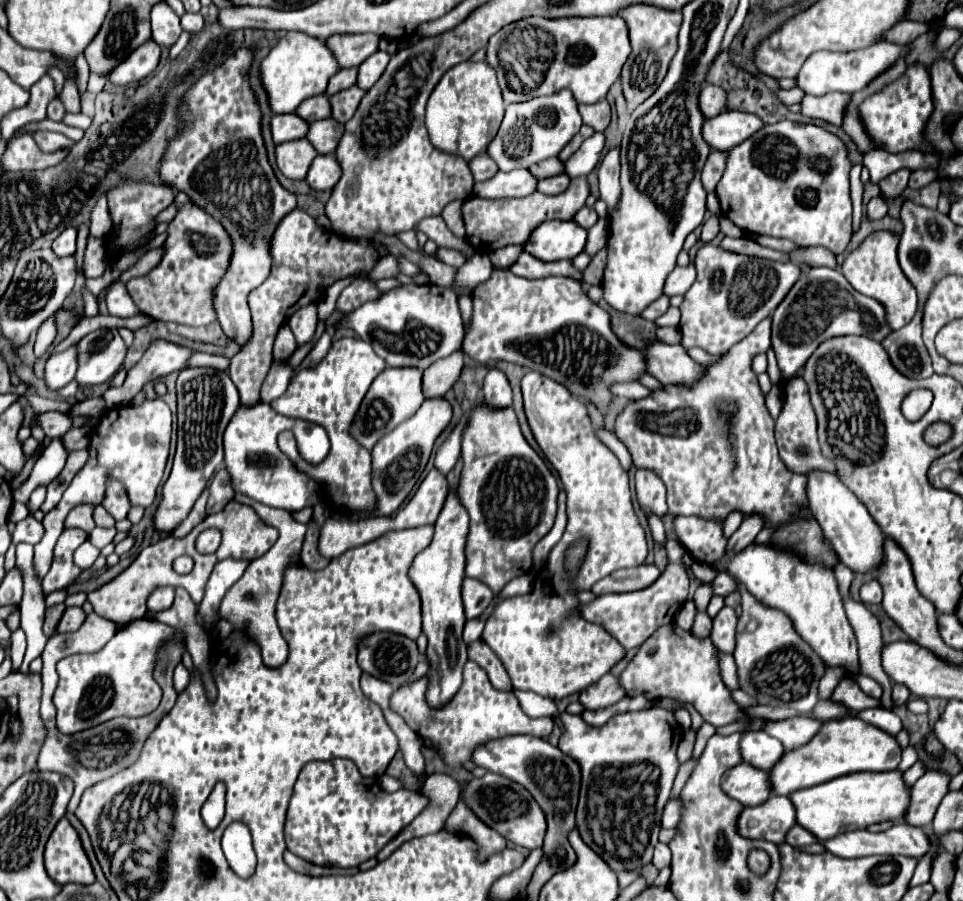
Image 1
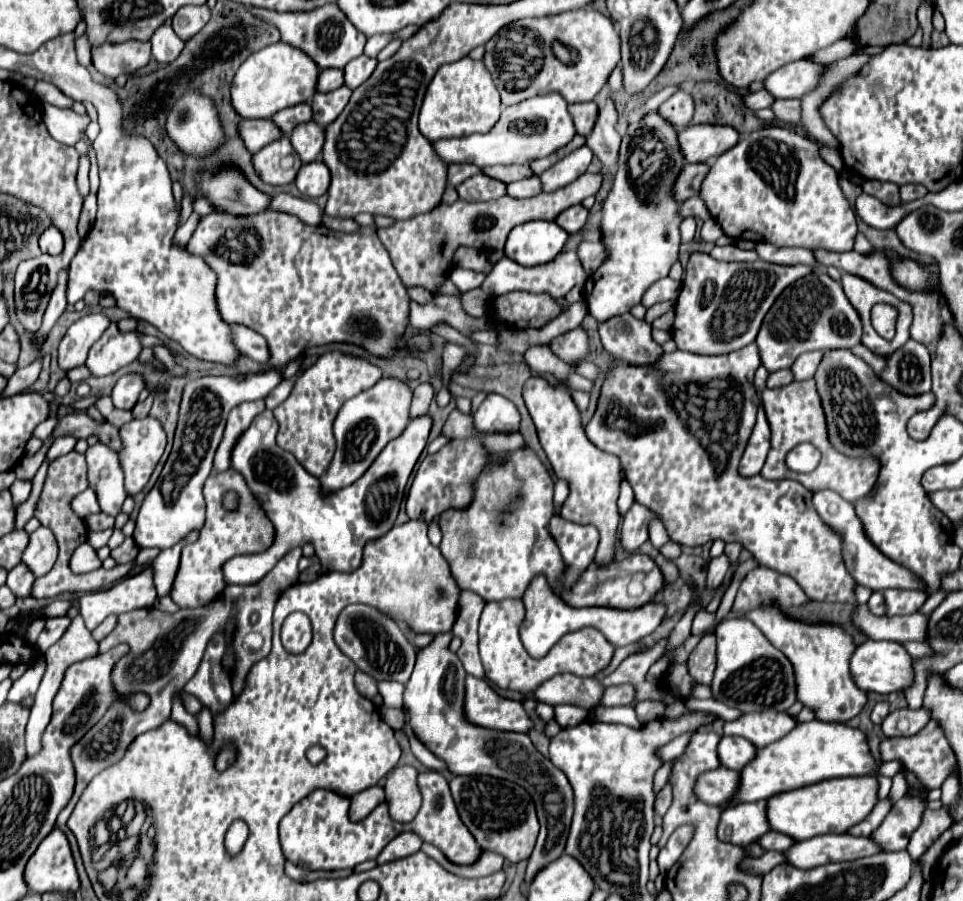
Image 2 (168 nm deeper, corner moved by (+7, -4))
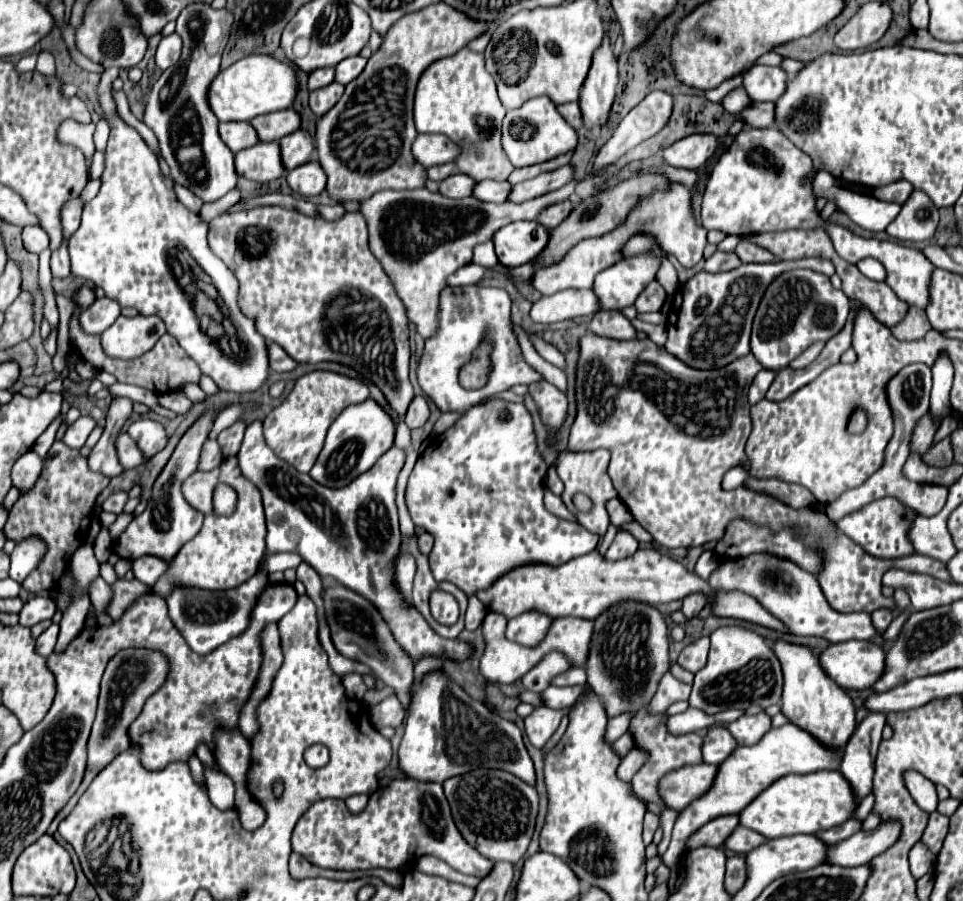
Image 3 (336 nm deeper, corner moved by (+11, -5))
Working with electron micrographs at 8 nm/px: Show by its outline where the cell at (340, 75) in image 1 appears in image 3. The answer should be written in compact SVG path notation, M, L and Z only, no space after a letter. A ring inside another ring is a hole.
M333 67L315 69L315 71L309 73L309 83L307 83L307 87L309 87L309 91L321 89L321 87L333 83L333 79L335 79L335 69L333 69Z

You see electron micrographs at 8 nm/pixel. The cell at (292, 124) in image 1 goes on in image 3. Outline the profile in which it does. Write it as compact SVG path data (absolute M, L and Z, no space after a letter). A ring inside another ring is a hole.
M219 123L219 137L223 143L233 151L241 151L245 147L253 147L259 139L255 129L251 129L249 123Z

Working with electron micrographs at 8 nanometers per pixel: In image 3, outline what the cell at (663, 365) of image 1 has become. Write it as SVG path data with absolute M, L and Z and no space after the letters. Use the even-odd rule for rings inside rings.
M619 311L595 313L589 323L589 331L613 339L635 339L633 325Z

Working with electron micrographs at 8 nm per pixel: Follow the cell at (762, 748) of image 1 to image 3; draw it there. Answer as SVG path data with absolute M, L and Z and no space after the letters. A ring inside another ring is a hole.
M723 725L711 727L703 737L703 747L701 747L703 761L711 765L721 765L721 761L725 761L735 747L737 747L735 739Z

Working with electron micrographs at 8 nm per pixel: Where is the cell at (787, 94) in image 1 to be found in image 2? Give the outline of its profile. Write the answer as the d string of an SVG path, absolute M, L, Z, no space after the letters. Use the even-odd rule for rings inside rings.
M761 90L761 92L753 92L749 96L745 96L745 104L753 110L761 110L761 108L771 108L773 106L773 96L769 96L769 92Z

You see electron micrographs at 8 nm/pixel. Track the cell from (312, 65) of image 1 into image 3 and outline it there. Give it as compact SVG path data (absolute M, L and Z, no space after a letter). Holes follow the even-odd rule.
M249 55L221 69L209 85L209 107L219 121L251 121L257 115L273 113L293 105L297 93L295 71L271 55Z

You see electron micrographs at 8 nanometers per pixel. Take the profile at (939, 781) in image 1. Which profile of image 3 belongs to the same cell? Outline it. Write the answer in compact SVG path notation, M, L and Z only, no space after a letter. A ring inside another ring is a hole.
M897 821L881 823L873 831L857 831L853 833L853 837L841 843L829 845L825 863L841 865L841 867L867 865L873 857L877 857L897 841L899 831L901 831L901 825Z

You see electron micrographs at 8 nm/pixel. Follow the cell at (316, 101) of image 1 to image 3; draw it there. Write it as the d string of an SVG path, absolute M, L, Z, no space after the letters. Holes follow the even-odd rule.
M293 109L273 111L267 115L259 115L251 121L251 127L255 129L259 141L279 141L281 137L297 131L299 125L299 115Z

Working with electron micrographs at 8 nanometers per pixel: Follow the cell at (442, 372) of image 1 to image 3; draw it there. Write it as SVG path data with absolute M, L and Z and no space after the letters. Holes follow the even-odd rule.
M415 397L413 403L409 405L407 415L405 415L407 427L409 427L409 429L423 427L427 419L429 419L429 407L427 407L427 401L425 401L423 397Z

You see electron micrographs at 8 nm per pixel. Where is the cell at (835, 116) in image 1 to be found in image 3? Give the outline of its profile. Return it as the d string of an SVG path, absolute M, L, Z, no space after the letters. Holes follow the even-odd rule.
M751 103L741 111L739 119L749 127L773 127L775 125L775 105L773 103Z

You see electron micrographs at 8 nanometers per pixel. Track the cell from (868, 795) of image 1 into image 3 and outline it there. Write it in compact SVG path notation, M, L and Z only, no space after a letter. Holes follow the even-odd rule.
M817 771L805 777L781 777L781 781L769 785L769 789L765 789L757 801L751 801L743 809L739 821L743 827L753 829L767 839L797 833L817 833L819 829L831 829L847 821L855 809L853 799L855 795L839 771Z

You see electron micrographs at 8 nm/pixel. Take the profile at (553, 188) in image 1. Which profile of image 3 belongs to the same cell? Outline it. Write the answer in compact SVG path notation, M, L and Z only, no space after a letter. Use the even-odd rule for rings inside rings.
M479 181L473 187L473 197L477 197L479 201L491 201L491 203L501 203L507 199L511 185L507 181Z

